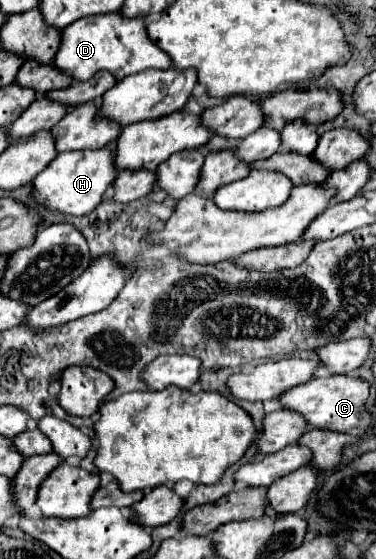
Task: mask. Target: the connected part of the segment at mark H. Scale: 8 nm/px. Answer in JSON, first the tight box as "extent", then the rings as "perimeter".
{"extent":[32,149,116,215],"perimeter":[[[112,149],[58,153],[56,159],[48,163],[32,181],[32,201],[46,207],[52,213],[86,215],[102,201],[102,195],[114,183],[114,177],[116,167]]]}

